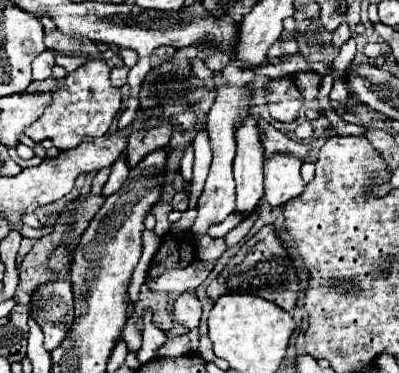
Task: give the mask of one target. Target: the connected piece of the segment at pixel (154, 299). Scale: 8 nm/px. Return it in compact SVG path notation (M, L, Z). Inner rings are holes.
M140 289L140 299L136 303L136 315L140 317L140 313L144 309L152 309L154 313L154 325L168 331L172 327L172 313L170 313L170 297L168 295L158 295L158 293L150 293L148 289Z

